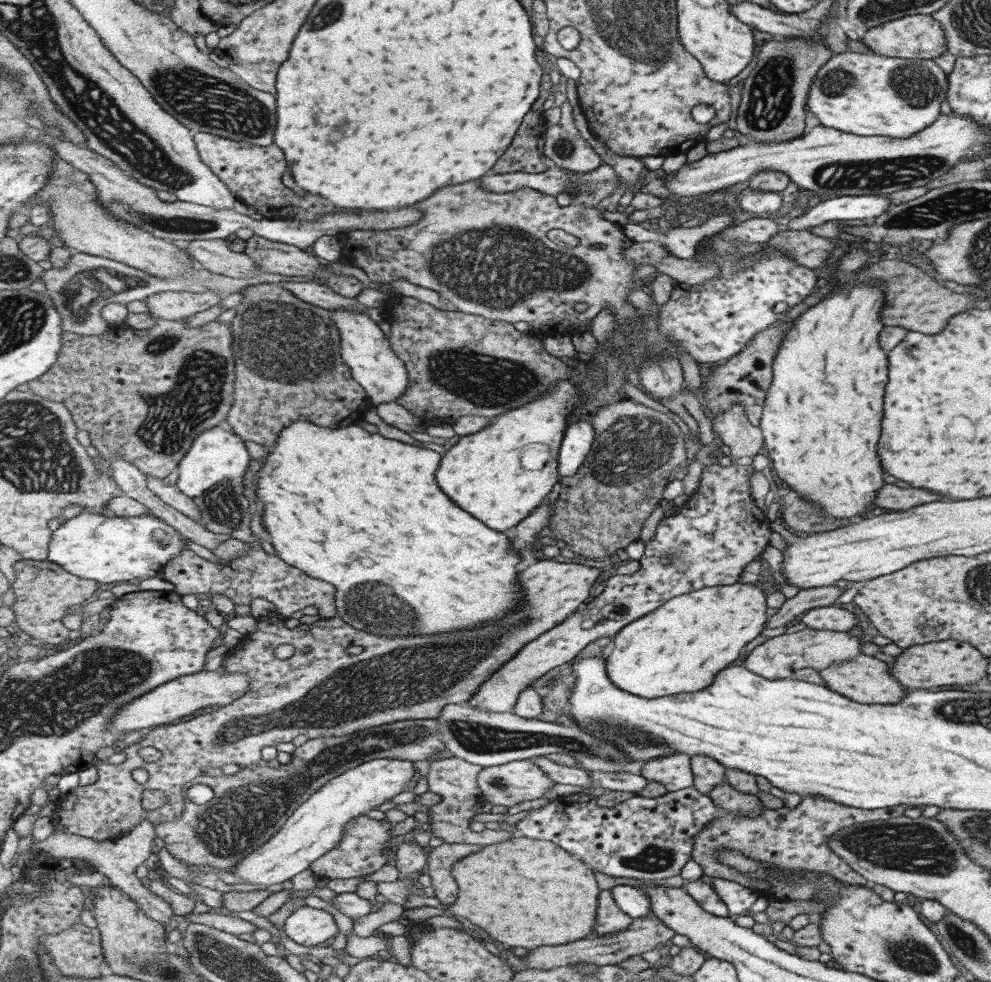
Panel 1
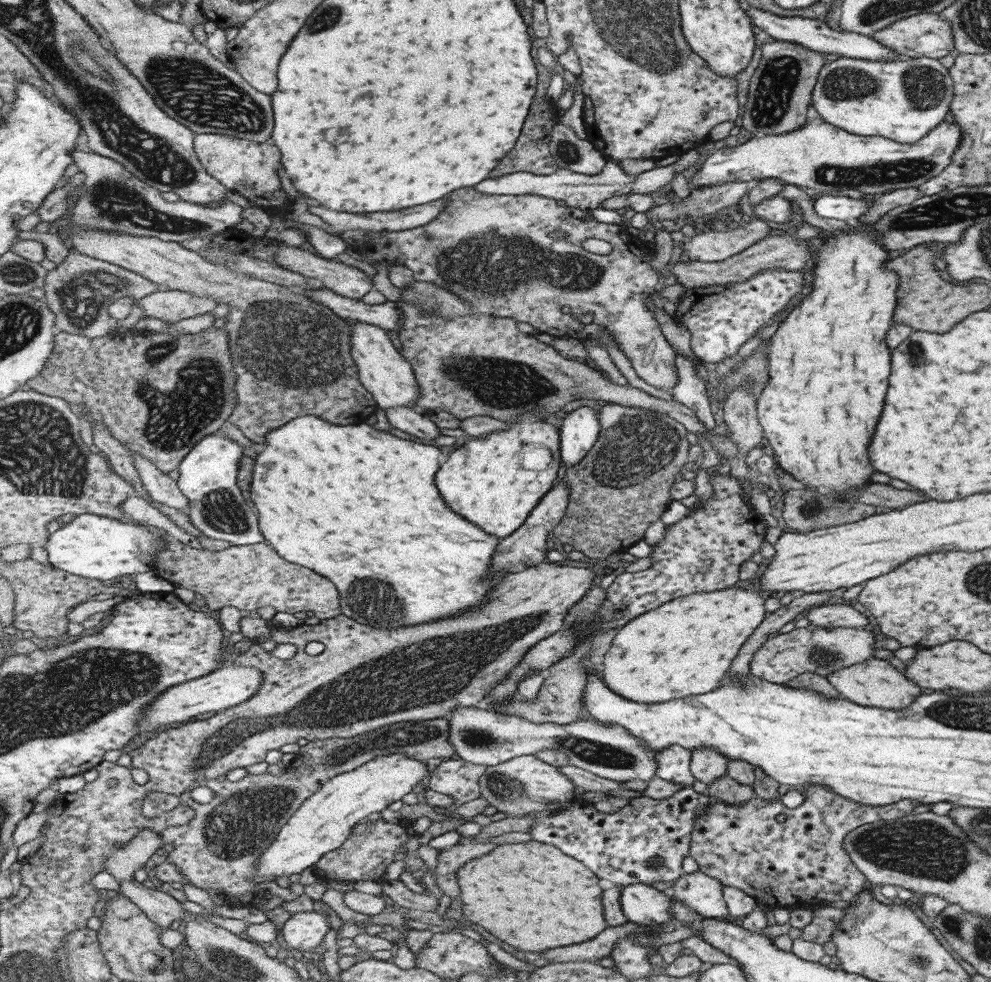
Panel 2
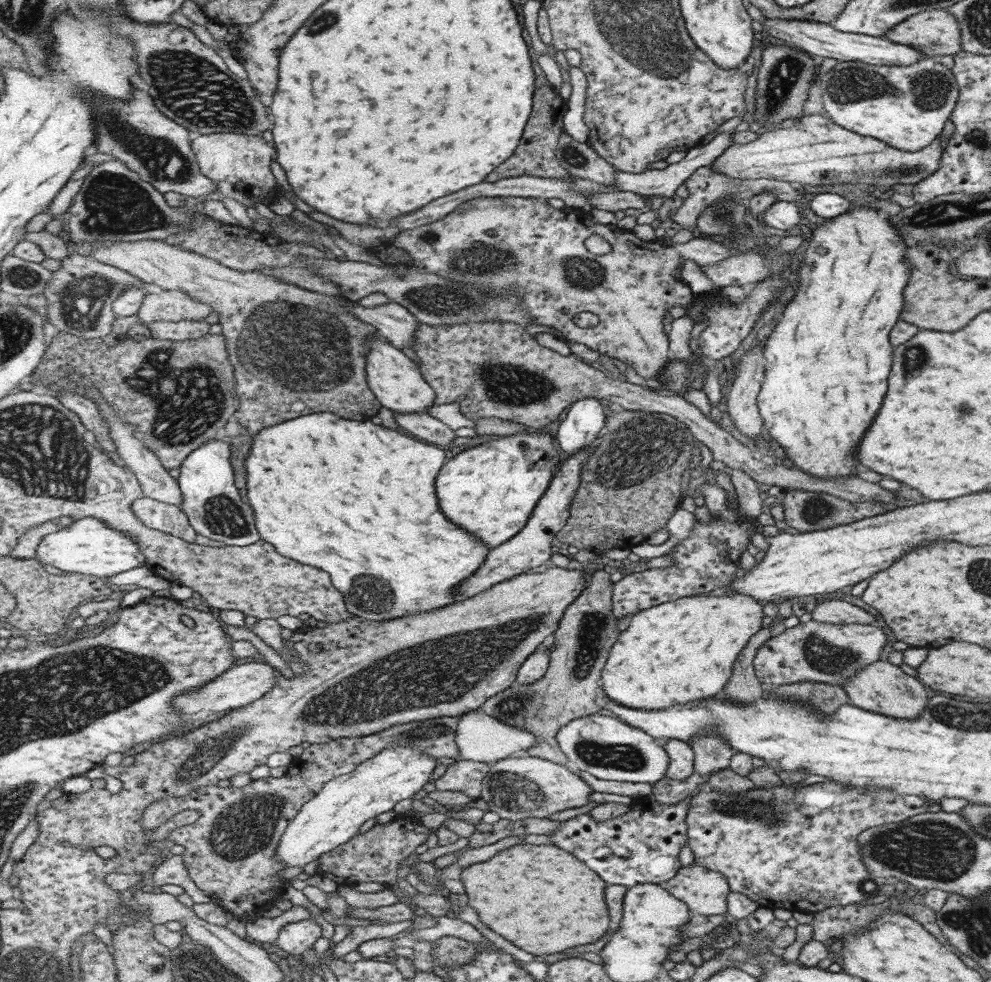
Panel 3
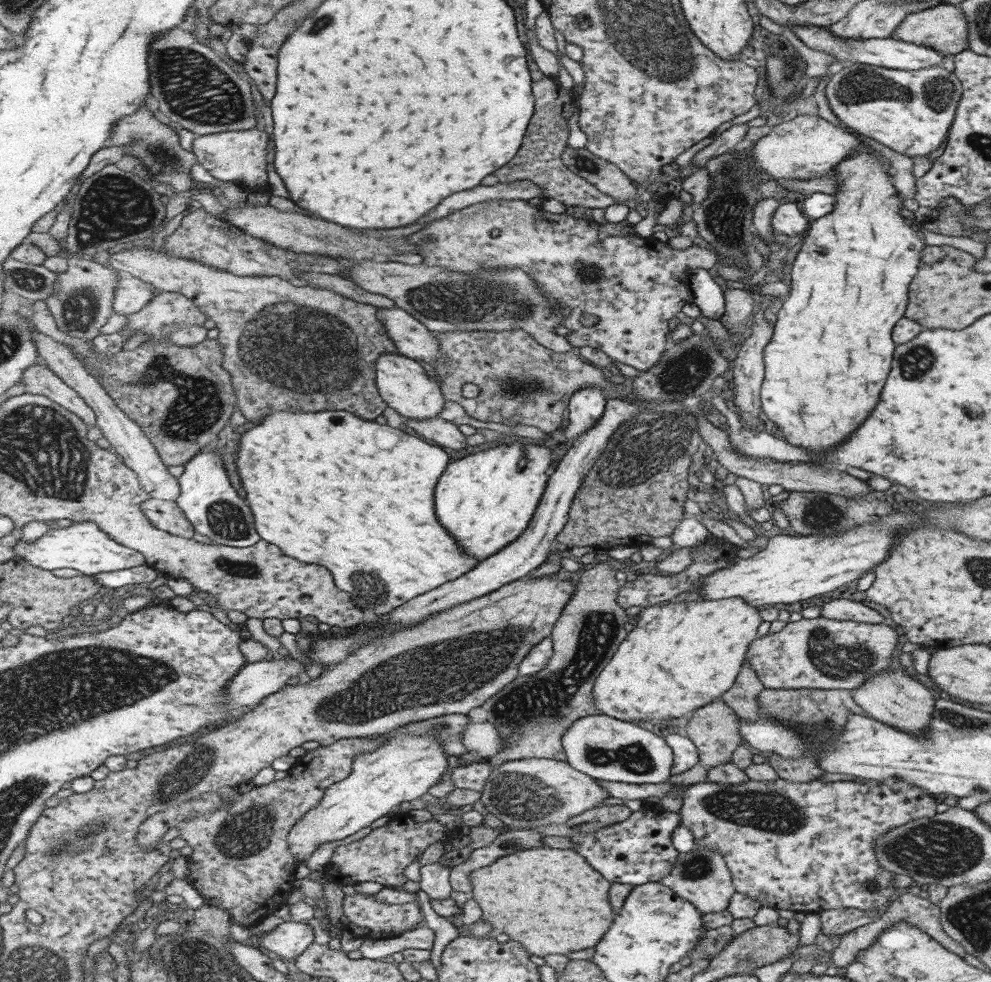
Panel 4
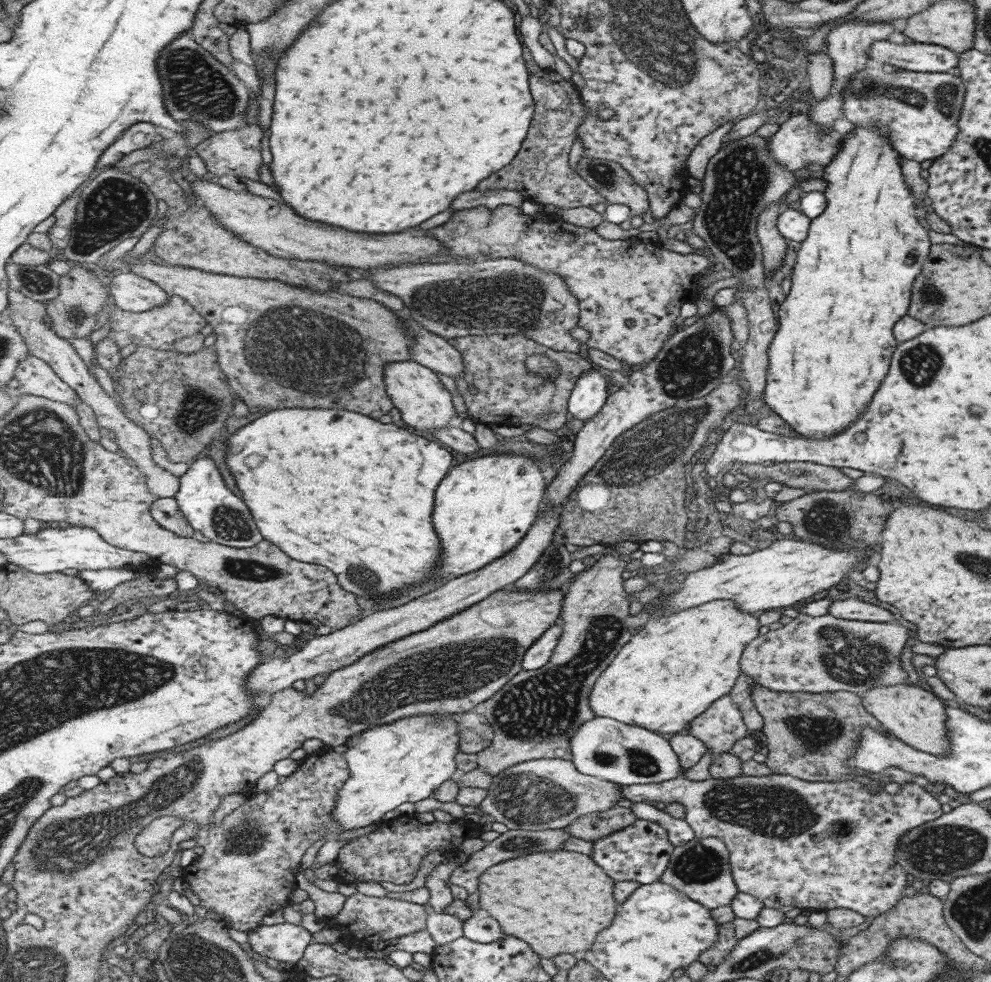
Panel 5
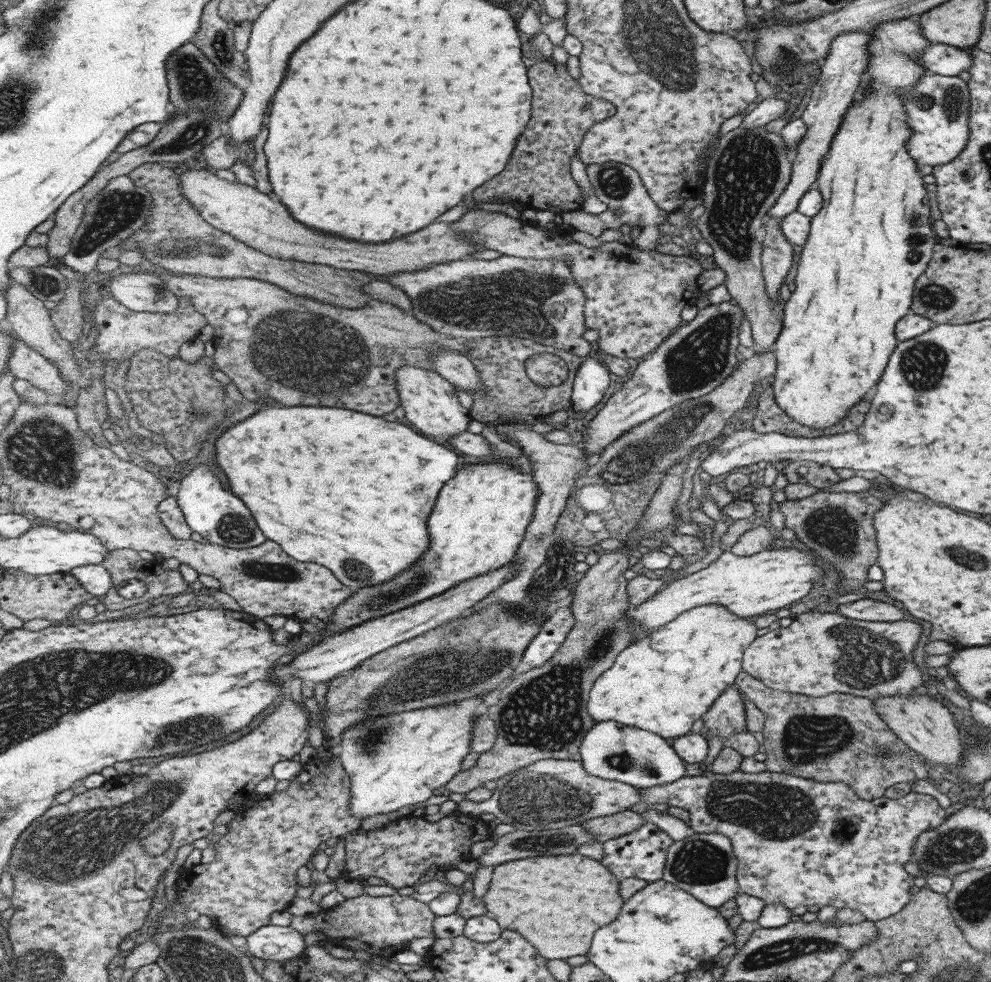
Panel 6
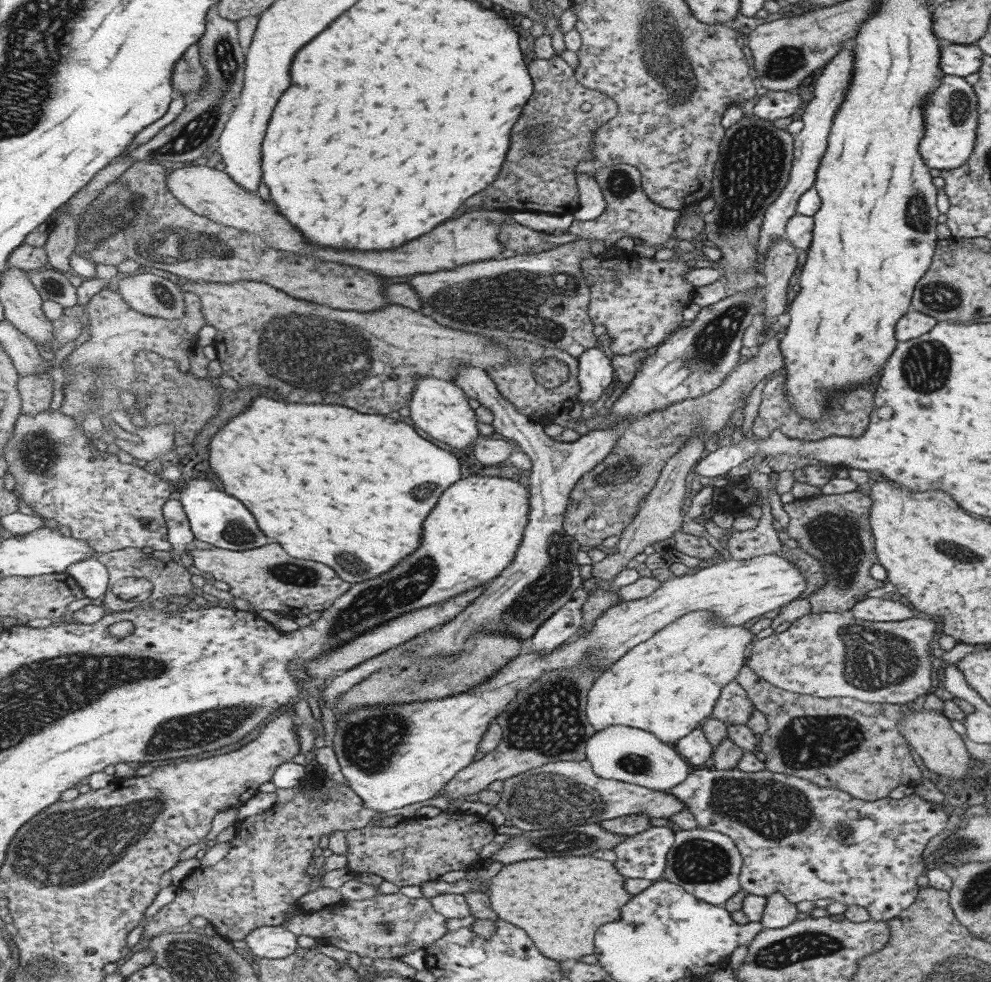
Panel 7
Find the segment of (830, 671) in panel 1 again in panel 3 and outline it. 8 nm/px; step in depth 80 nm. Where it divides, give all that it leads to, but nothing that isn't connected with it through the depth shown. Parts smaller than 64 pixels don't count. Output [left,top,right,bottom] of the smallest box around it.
[840,661,927,720]

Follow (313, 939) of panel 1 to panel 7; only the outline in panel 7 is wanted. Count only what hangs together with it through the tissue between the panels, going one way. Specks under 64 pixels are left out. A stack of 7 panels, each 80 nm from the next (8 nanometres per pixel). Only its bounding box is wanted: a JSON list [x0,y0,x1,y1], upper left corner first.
[246,924,298,959]

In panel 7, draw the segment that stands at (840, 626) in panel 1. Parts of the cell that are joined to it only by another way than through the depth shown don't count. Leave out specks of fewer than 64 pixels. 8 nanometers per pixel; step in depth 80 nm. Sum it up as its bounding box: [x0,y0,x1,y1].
[849,598,914,623]

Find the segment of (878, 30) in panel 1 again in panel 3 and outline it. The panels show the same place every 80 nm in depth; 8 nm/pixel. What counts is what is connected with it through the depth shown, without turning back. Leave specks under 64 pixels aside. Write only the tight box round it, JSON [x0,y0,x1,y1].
[883,9,960,59]

